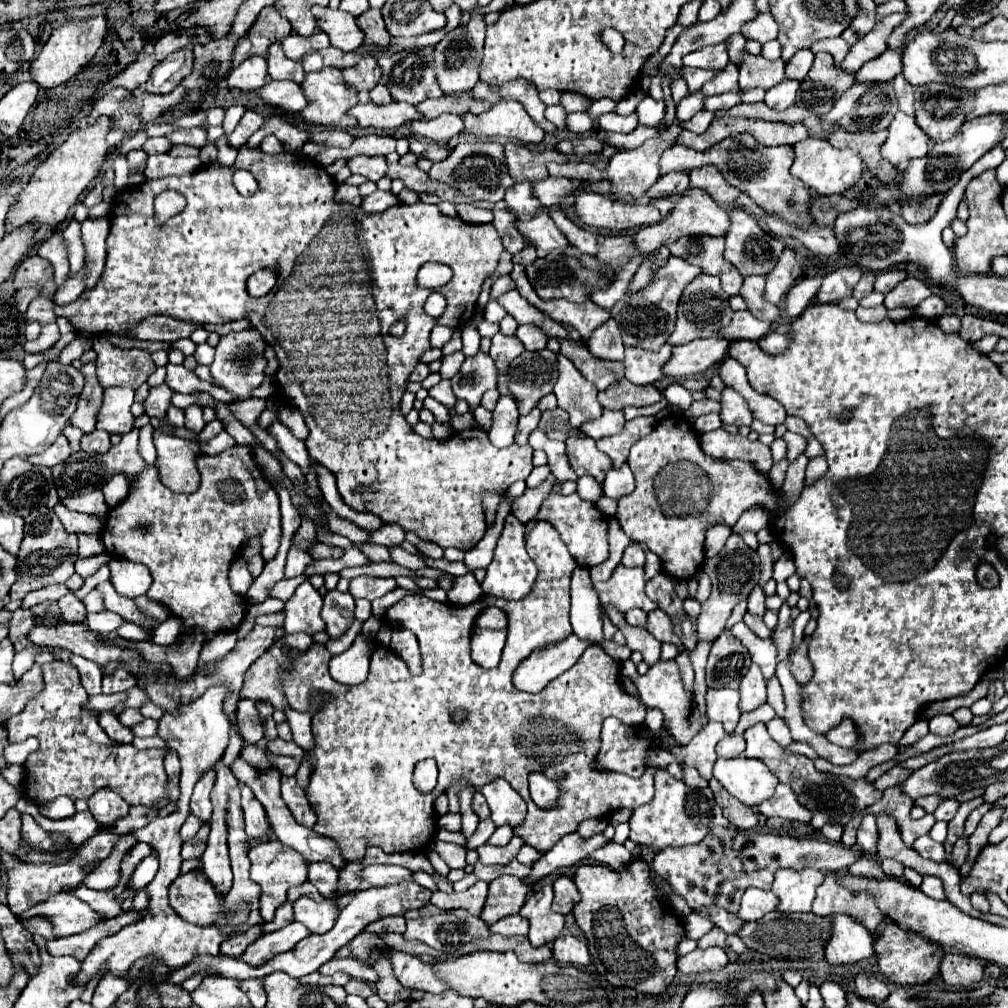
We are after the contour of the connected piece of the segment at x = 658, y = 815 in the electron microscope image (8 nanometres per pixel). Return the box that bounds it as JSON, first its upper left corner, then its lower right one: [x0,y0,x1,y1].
[630,769,728,851]

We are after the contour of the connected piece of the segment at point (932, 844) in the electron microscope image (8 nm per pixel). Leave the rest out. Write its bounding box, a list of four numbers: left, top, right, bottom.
[912,835,946,861]

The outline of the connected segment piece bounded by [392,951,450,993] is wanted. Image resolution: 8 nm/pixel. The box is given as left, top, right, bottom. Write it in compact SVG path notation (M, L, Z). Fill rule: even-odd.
M394 951L392 965L394 965L394 975L404 987L418 989L418 991L430 991L430 993L442 993L450 989L446 981L434 975L434 965L428 963L426 959Z

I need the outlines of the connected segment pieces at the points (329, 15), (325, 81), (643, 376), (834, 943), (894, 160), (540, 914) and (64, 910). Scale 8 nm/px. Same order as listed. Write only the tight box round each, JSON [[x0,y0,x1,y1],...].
[[312,5,364,51],[300,67,358,129],[623,345,672,385],[826,915,874,965],[882,113,928,167],[520,885,564,947],[22,893,104,937]]

